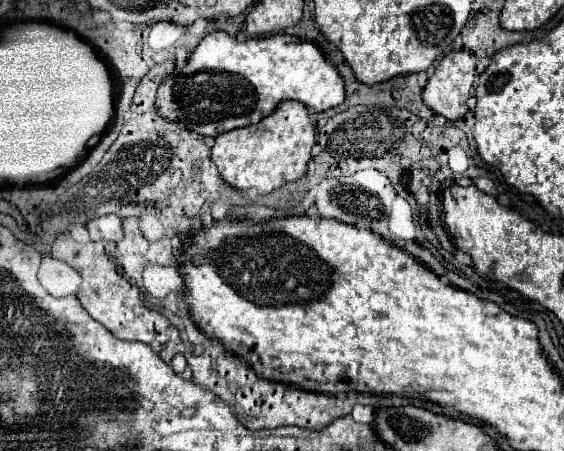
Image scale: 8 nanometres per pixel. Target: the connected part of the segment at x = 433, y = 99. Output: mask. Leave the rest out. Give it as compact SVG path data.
M460 49L460 51L450 51L442 61L440 65L436 67L434 75L428 79L428 85L424 87L424 93L422 93L422 99L424 103L438 115L444 115L446 119L450 121L458 121L462 119L466 113L468 113L468 105L466 101L470 99L470 89L474 85L474 75L476 75L476 57L466 51L466 49Z

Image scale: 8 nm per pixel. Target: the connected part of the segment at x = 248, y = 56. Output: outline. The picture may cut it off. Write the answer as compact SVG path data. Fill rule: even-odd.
M218 31L206 35L192 53L192 57L182 67L178 67L178 71L174 71L170 79L164 81L164 85L158 89L156 103L158 111L164 117L178 121L184 129L204 137L216 137L218 133L248 127L252 123L262 121L266 115L272 115L282 101L300 101L308 109L322 113L338 107L340 103L344 103L344 99L344 79L338 75L338 69L322 55L322 51L314 43L290 39L284 33L264 39L236 41L236 37Z

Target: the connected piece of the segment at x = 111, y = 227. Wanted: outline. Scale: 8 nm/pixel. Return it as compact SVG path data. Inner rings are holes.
M106 215L102 219L94 219L90 221L90 225L86 227L92 241L122 241L122 219L118 215Z

